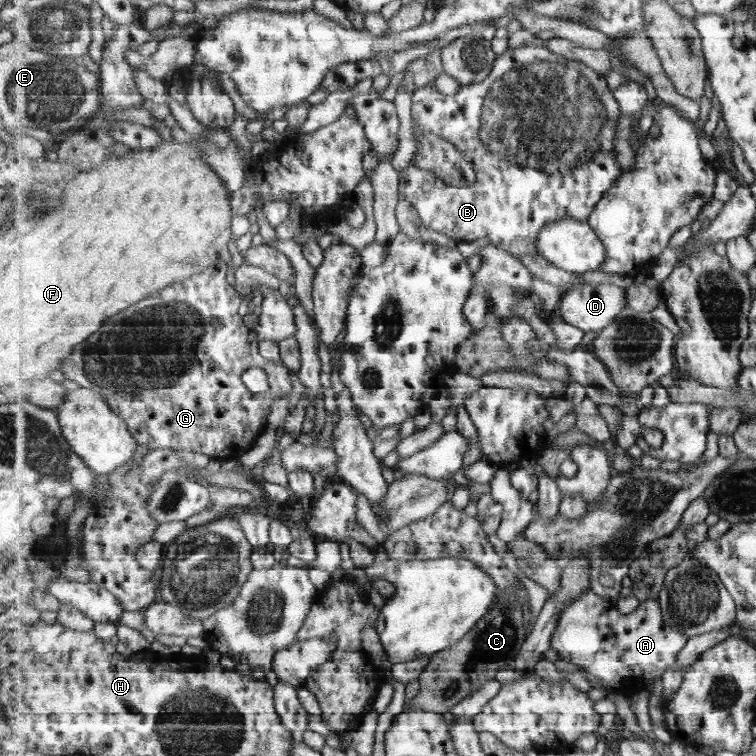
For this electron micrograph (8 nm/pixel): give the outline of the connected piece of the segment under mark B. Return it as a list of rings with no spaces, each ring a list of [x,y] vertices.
[[[521,46],[520,48],[515,48],[513,50],[508,49],[504,52],[504,54],[498,56],[496,62],[494,63],[494,70],[484,82],[476,83],[469,87],[461,87],[459,92],[457,92],[455,95],[445,95],[441,91],[438,91],[435,85],[428,85],[424,88],[421,88],[420,90],[411,93],[413,103],[412,119],[414,120],[415,125],[413,128],[414,132],[424,132],[424,137],[426,137],[426,133],[429,132],[430,134],[435,134],[436,136],[444,138],[450,143],[453,143],[457,148],[459,148],[459,150],[461,150],[461,154],[464,154],[467,162],[469,162],[473,166],[476,172],[476,182],[471,187],[455,187],[447,185],[445,182],[442,182],[443,180],[437,174],[433,174],[431,170],[423,170],[421,166],[417,166],[417,160],[414,157],[411,160],[411,166],[399,172],[400,196],[404,196],[404,198],[407,198],[412,204],[415,205],[415,207],[417,207],[417,211],[419,211],[419,217],[423,219],[423,223],[425,223],[425,225],[427,225],[429,229],[439,231],[457,240],[471,242],[472,240],[479,240],[479,238],[487,238],[489,242],[493,245],[503,250],[507,250],[509,253],[515,254],[515,256],[519,254],[537,255],[539,254],[539,246],[537,246],[537,240],[539,240],[539,233],[543,232],[543,227],[545,227],[545,225],[551,224],[551,222],[553,221],[561,221],[563,219],[587,221],[588,218],[591,216],[591,213],[594,212],[594,208],[598,206],[598,203],[600,201],[602,201],[602,196],[606,193],[607,190],[610,190],[614,186],[614,183],[617,182],[617,180],[619,180],[621,176],[623,176],[623,169],[621,168],[621,166],[619,166],[619,164],[617,164],[617,160],[615,160],[615,154],[613,151],[613,148],[615,148],[615,132],[613,131],[615,130],[615,126],[617,126],[617,120],[619,120],[619,117],[622,115],[622,112],[620,110],[621,106],[619,106],[618,100],[616,99],[616,93],[609,90],[609,86],[607,86],[607,80],[605,80],[605,77],[599,74],[599,72],[593,71],[585,63],[581,63],[572,59],[565,59],[562,55],[557,55],[555,52],[550,51],[547,47],[542,48],[539,46]]]

